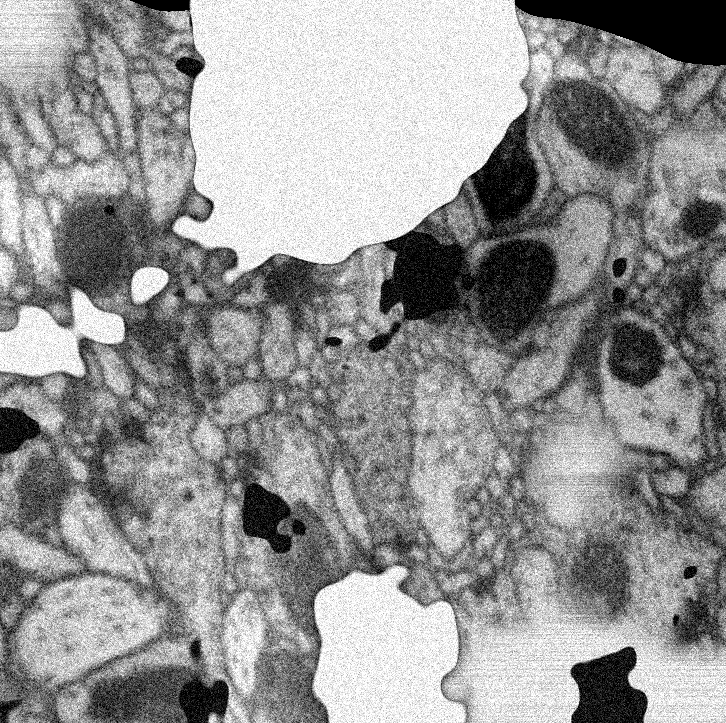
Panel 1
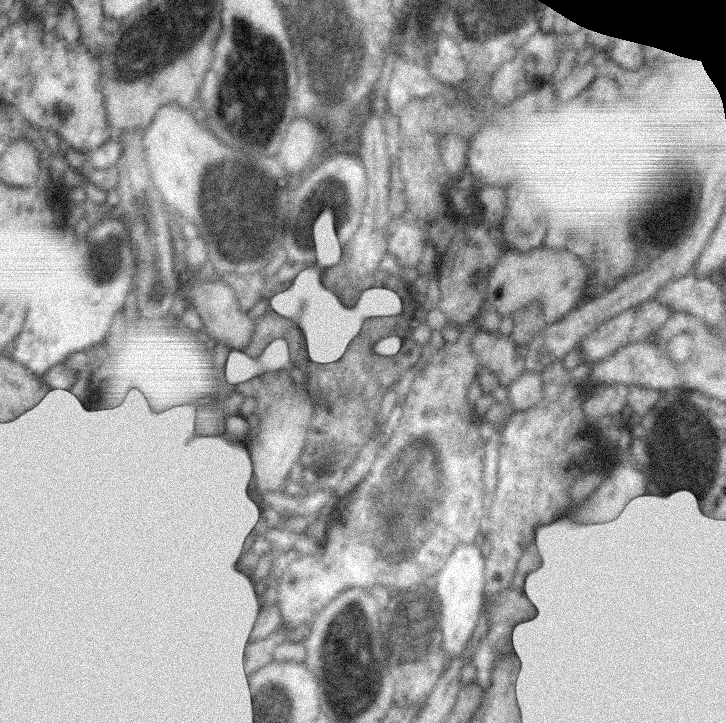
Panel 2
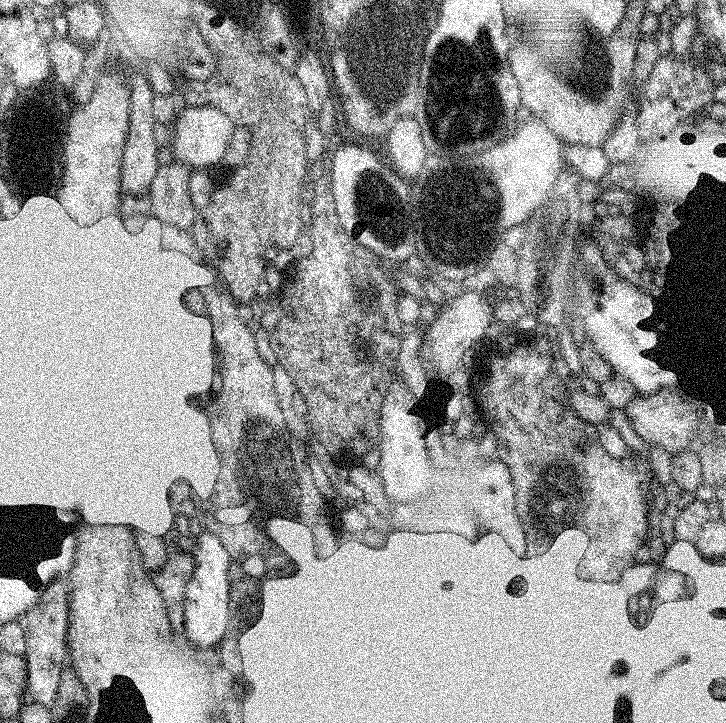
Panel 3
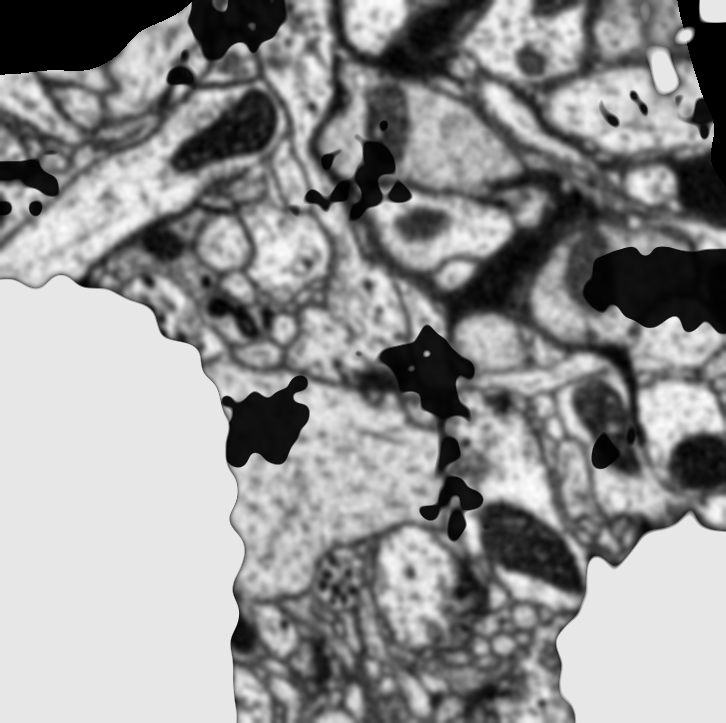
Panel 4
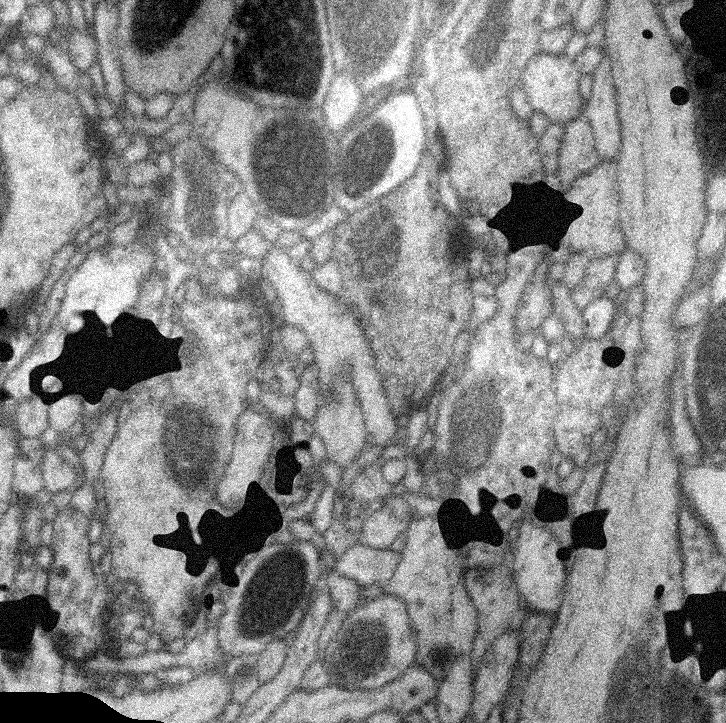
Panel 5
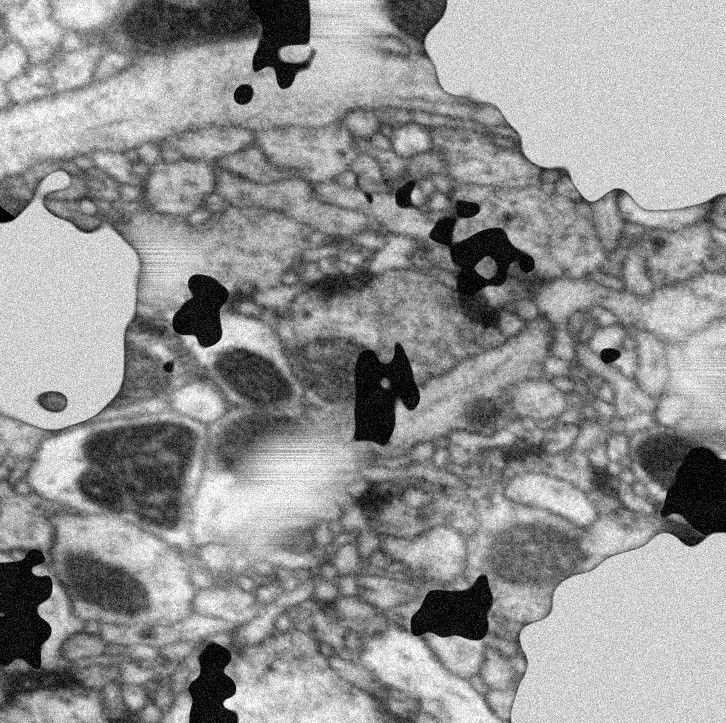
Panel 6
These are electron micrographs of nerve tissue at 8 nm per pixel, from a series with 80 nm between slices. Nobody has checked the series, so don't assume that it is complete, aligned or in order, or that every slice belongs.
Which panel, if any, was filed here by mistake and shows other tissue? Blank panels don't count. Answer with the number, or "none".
4

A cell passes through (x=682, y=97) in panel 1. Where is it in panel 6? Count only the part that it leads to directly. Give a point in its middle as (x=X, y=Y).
(x=115, y=574)

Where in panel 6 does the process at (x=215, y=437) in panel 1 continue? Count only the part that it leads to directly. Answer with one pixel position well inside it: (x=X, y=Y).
(x=408, y=141)

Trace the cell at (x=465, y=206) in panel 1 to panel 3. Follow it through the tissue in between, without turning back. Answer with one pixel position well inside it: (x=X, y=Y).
(x=405, y=140)

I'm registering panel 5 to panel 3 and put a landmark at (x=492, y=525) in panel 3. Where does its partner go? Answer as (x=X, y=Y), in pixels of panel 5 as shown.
(x=250, y=471)

